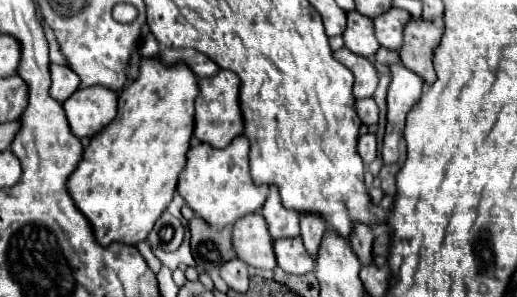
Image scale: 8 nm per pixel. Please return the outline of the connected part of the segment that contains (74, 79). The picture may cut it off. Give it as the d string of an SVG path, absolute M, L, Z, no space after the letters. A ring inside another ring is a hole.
M50 65L50 77L52 77L50 95L58 103L64 103L80 85L78 75L70 67L64 67L64 65Z

